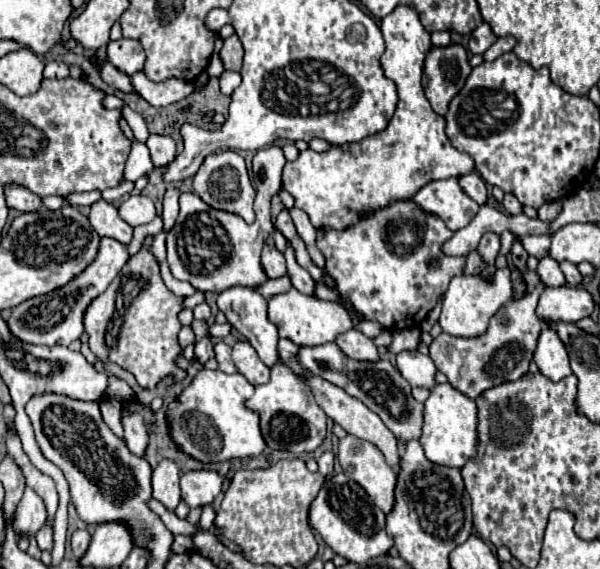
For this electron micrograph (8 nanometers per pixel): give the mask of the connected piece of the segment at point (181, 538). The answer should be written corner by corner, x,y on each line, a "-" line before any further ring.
174,535
170,553
182,553
182,551
190,551
190,549
192,549
192,543
190,543
190,539
186,535

